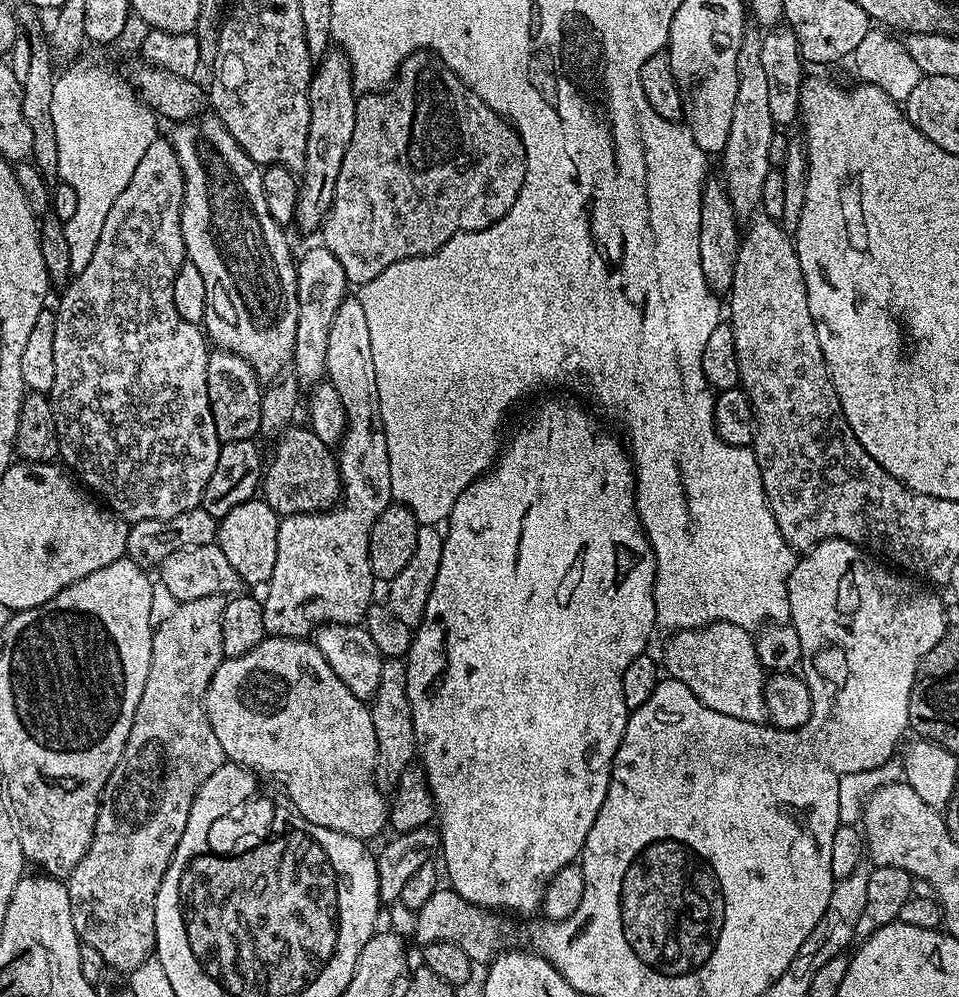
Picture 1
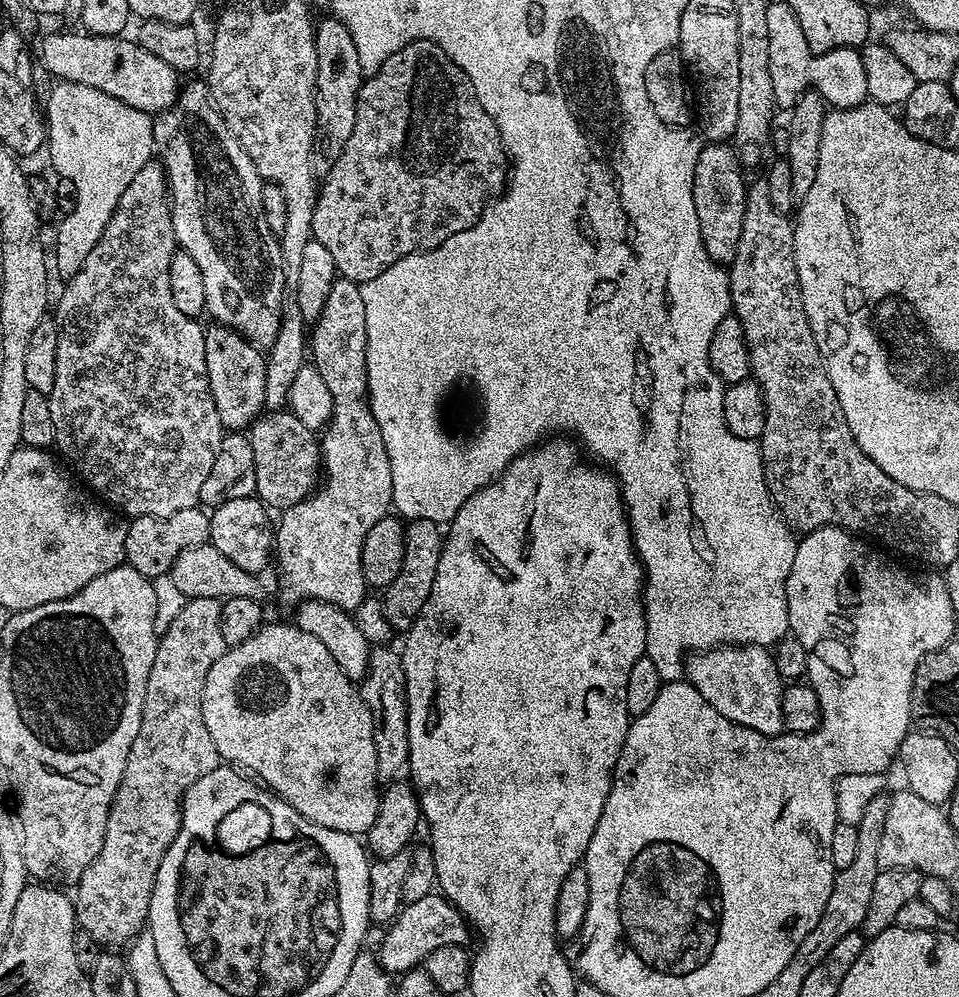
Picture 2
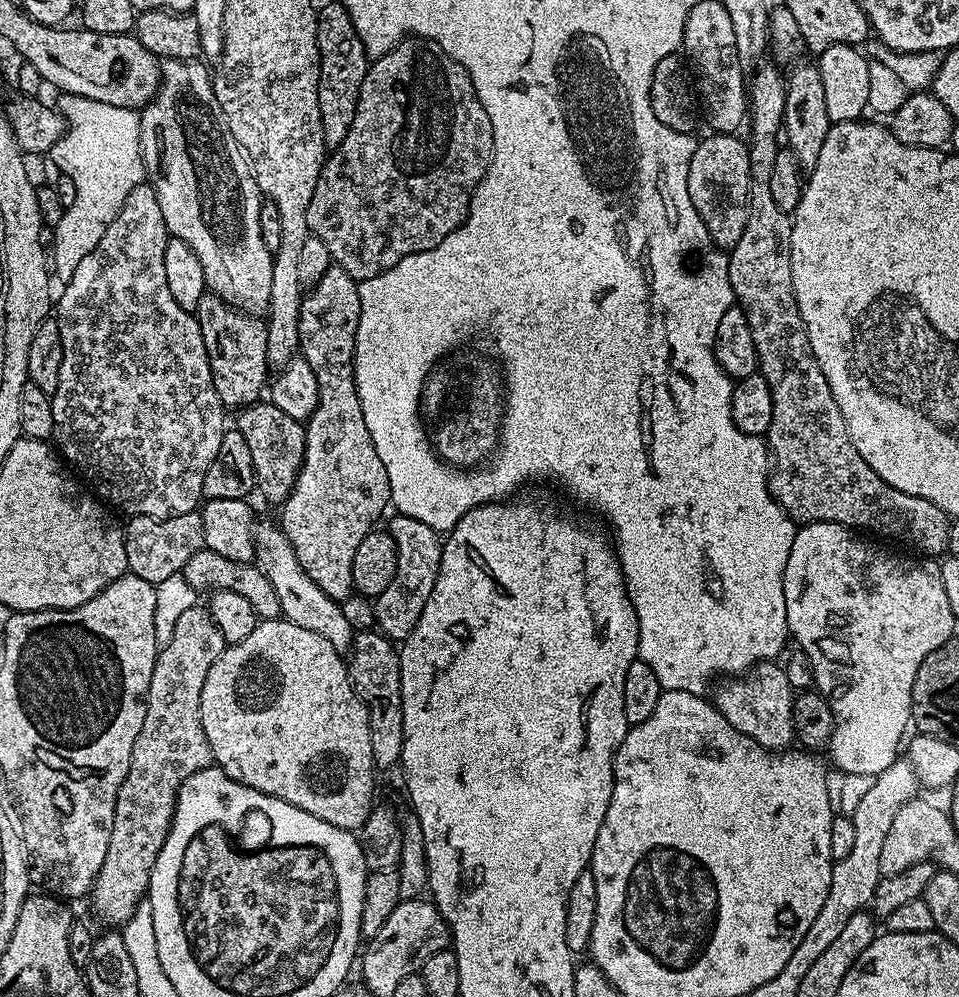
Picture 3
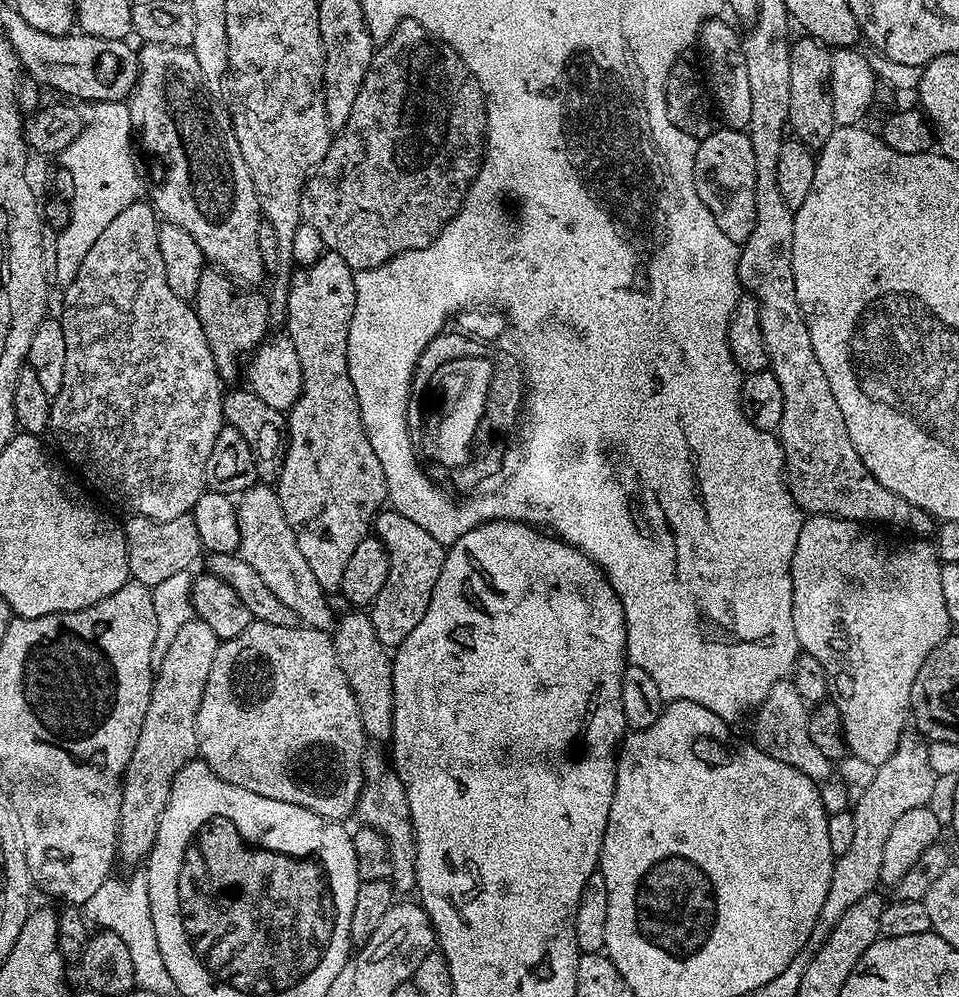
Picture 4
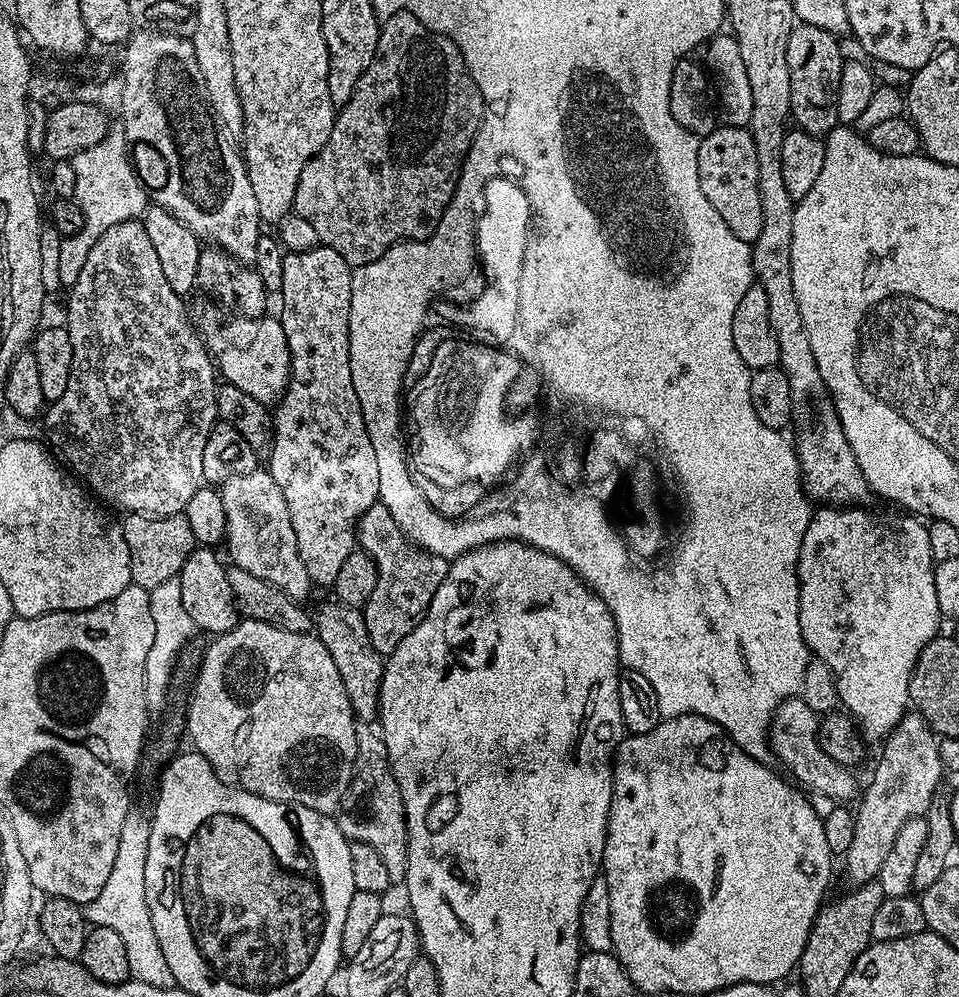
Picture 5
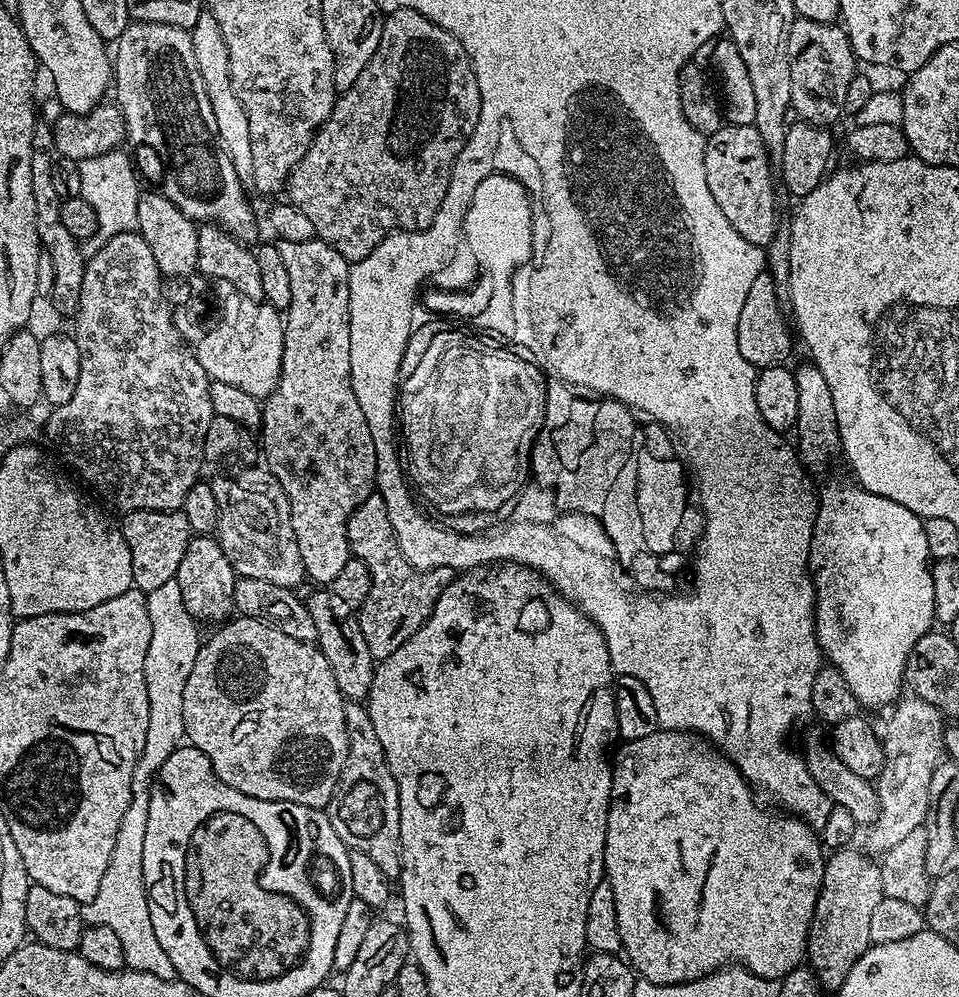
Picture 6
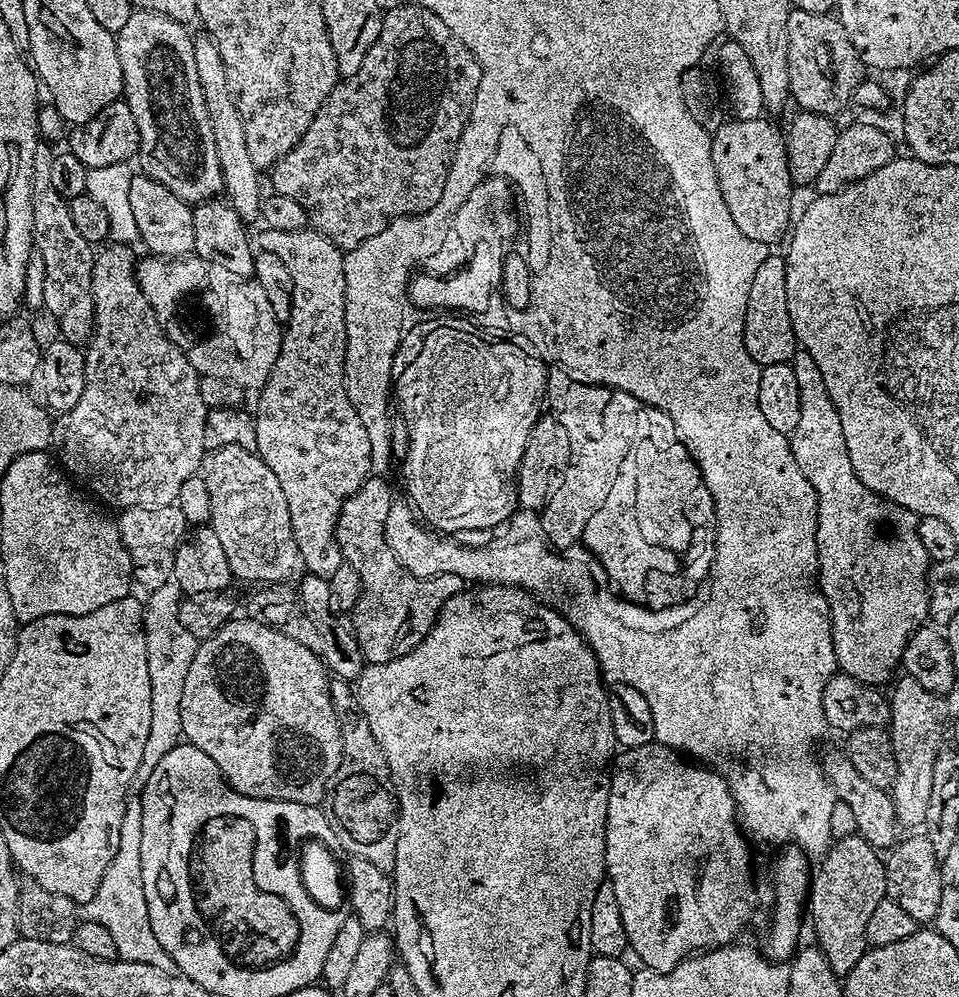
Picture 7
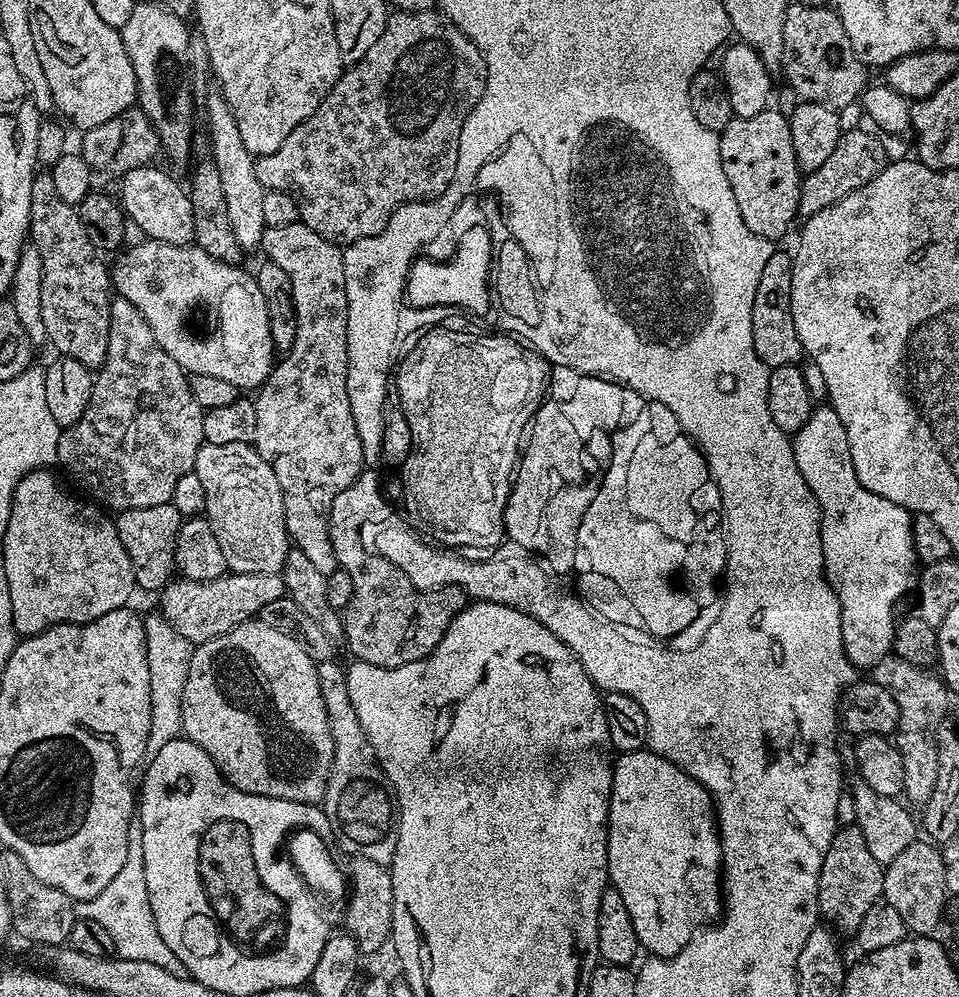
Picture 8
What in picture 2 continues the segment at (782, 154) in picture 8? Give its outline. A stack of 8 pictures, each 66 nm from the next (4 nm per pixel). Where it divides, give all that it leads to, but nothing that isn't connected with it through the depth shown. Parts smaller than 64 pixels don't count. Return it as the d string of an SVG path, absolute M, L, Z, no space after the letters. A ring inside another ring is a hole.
M708 142L698 154L698 166L694 166L692 193L694 211L698 213L698 230L702 230L702 246L714 263L731 265L738 254L738 238L742 238L742 218L746 210L745 169L736 156L736 149L728 142Z

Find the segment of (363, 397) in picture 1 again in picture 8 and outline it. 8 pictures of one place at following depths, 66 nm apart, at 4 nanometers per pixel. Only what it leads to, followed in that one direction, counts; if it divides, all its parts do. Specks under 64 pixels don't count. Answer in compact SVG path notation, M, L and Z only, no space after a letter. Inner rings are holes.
M299 222L290 226L267 226L262 234L262 242L260 248L263 255L267 259L273 260L278 266L282 266L282 270L286 270L286 274L290 274L290 286L292 287L292 301L296 307L296 333L294 334L294 346L290 346L288 352L283 353L275 361L272 372L266 377L263 384L258 389L258 395L255 397L256 413L258 414L258 430L256 431L256 443L254 445L256 453L263 460L272 465L274 470L274 478L278 478L278 486L282 486L282 506L286 514L286 526L288 527L288 539L298 550L302 550L302 554L306 554L314 567L316 567L322 575L328 577L331 572L337 571L336 555L334 554L334 546L330 542L330 530L328 529L328 519L330 518L330 510L334 506L334 498L338 498L338 494L342 494L342 490L346 490L346 486L354 483L361 472L365 471L364 455L362 454L362 438L358 438L358 426L354 426L354 414L350 414L350 403L346 394L346 378L347 378L347 302L346 302L346 278L344 277L344 254L337 245L329 242L326 238L322 238L318 234L314 234L314 230L310 230L304 224Z

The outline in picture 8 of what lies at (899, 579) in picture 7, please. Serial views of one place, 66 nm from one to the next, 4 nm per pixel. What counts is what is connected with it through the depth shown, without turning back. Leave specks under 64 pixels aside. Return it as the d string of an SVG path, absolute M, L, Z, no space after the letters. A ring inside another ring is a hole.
M830 406L823 407L813 407L810 418L806 418L803 426L791 437L792 453L794 454L794 462L798 462L798 470L806 482L806 486L810 486L810 490L820 507L820 541L822 542L822 558L824 559L824 577L828 579L828 584L834 590L834 594L840 603L840 613L842 614L842 646L844 647L844 652L850 658L852 665L857 670L864 670L864 668L874 667L884 655L889 655L892 652L896 626L902 619L900 607L903 606L904 599L907 596L909 599L913 595L918 583L918 561L916 551L912 549L913 513L894 502L890 502L890 498L882 498L882 494L874 494L874 490L866 490L866 486L862 486L862 482L854 470L854 462L850 458L850 442L846 438L846 426L842 426L842 418L838 418L838 414L833 408Z

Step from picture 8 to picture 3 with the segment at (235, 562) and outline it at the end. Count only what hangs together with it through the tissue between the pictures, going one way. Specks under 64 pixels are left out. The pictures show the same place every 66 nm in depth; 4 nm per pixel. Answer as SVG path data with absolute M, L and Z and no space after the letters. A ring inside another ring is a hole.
M261 519L256 526L256 559L257 568L266 578L270 578L270 586L274 586L274 594L278 594L280 615L283 619L294 622L294 626L302 626L313 634L322 634L334 650L341 654L347 653L352 646L354 629L340 609L341 601L331 600L317 584L313 582L306 570L298 562L294 554L294 546L286 538L279 523Z

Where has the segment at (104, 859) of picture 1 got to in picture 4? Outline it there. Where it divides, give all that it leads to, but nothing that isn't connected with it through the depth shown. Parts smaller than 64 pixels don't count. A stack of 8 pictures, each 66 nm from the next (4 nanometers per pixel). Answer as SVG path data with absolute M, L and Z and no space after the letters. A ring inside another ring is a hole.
M193 618L183 623L178 635L170 641L164 657L155 665L152 701L150 706L146 706L142 731L138 733L134 754L130 754L128 769L120 785L122 802L116 851L121 861L128 864L147 861L158 834L162 810L166 810L170 798L170 786L178 770L197 759L200 751L196 725L198 706L202 706L206 678L210 678L210 666L214 666L214 654L218 654L221 643L206 622Z

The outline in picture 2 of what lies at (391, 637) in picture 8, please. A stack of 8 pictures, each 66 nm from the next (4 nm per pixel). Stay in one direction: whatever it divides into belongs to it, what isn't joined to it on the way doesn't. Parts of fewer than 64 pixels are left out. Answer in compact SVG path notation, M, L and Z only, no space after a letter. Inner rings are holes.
M413 520L404 530L404 557L398 578L383 589L382 601L386 621L400 634L407 633L414 626L426 598L430 598L430 586L434 586L434 574L438 574L438 558L444 549L444 536L441 525L429 520Z

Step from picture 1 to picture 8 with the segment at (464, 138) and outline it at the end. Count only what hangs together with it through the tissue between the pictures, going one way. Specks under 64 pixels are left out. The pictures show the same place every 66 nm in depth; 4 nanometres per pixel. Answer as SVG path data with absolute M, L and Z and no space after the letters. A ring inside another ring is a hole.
M393 11L388 17L388 26L382 38L378 38L378 42L374 42L374 46L366 50L358 63L340 73L339 82L332 88L332 93L321 102L318 110L314 110L314 114L310 114L310 118L306 118L306 122L302 122L302 126L298 126L298 130L294 130L294 134L290 134L290 138L286 138L282 146L278 146L278 150L274 150L274 154L255 157L258 182L262 182L266 190L290 194L300 211L299 223L334 245L347 246L356 240L376 236L386 226L386 222L390 222L394 210L401 204L413 204L416 200L435 200L444 193L446 186L450 186L458 162L458 142L462 126L482 98L487 77L488 71L478 46L474 46L474 42L470 42L470 38L466 38L466 34L458 30L458 26L444 19L439 11Z

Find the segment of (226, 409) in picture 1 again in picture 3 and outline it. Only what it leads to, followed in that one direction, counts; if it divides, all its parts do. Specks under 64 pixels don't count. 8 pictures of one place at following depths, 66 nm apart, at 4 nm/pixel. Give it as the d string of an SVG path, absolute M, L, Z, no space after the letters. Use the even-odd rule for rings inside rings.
M205 294L194 315L202 330L202 342L206 342L206 358L210 362L214 390L218 390L218 398L225 409L239 410L257 403L263 392L265 395L270 374L266 354L267 323L259 315L241 312L215 294Z

